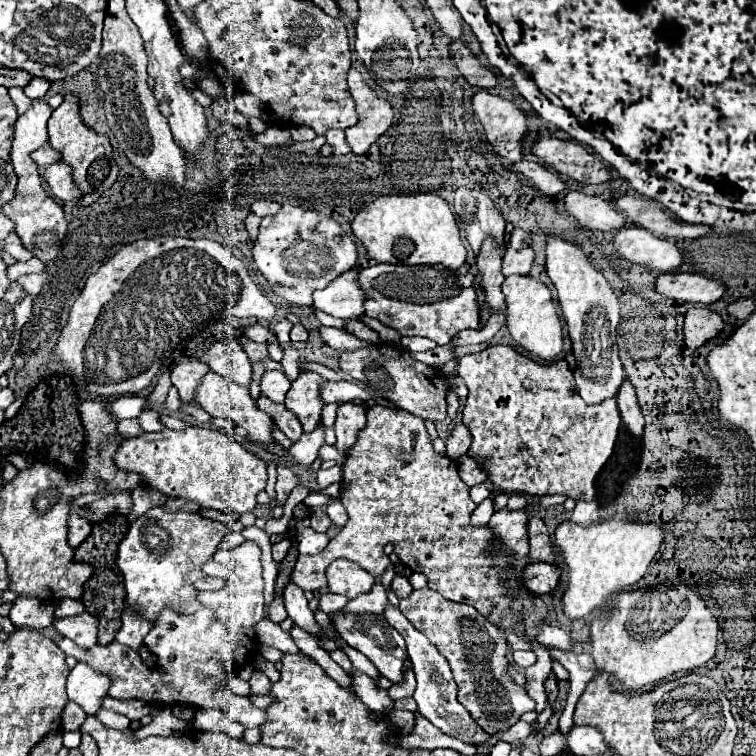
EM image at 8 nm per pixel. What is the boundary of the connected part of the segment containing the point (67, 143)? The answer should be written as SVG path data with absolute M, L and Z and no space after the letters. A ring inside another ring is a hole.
M74 93L64 95L64 101L58 109L54 109L48 121L48 137L50 145L62 153L62 161L70 163L74 181L82 189L84 195L94 191L106 191L114 185L118 177L118 165L112 157L112 145L106 135L98 135L96 131L88 129L80 117L80 99Z

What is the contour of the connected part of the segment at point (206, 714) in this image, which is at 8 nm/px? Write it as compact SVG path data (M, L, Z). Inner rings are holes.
M198 709L192 725L198 731L216 731L216 733L222 731L232 739L244 737L244 727L238 721L230 719L224 711L218 711L218 709Z

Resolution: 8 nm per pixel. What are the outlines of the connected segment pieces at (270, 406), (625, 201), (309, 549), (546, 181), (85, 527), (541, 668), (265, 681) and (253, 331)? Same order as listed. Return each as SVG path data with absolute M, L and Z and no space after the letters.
M260 393L260 397L256 399L256 405L262 409L262 411L266 411L272 419L274 419L274 423L280 427L280 431L292 441L292 443L296 443L300 437L302 437L302 423L298 421L298 417L292 413L292 411L288 411L286 409L286 405L284 403L274 403L274 401L270 401L266 395L262 395Z
M622 195L616 199L616 207L630 217L632 225L658 233L660 237L670 237L674 241L680 241L680 239L698 239L698 237L708 235L706 225L684 223L676 215L660 207L660 203L654 199Z
M306 527L304 531L298 531L298 551L302 555L316 555L328 545L330 537L326 533L318 533L312 527Z
M522 159L522 161L518 161L518 163L514 165L514 169L516 169L518 173L526 175L528 179L532 179L534 185L536 185L544 195L558 195L560 191L566 189L566 183L564 183L564 179L562 179L558 173L550 171L548 167L540 165L540 163L536 163L536 161L526 161L526 159Z
M74 511L70 513L68 529L70 529L68 531L68 543L70 543L70 547L78 547L90 535L90 523L88 521L82 521Z
M538 641L532 643L534 653L538 655L538 661L534 667L524 671L526 677L526 693L536 701L536 711L540 713L546 707L546 693L544 693L544 681L548 679L548 675L552 673L552 659L550 653L546 651L546 647L542 647Z
M254 669L254 673L252 673L252 677L250 677L248 683L250 683L252 695L266 695L272 689L270 679L262 671L258 671L258 669Z
M252 325L252 327L248 327L248 329L244 331L244 337L252 339L252 341L256 341L256 343L264 343L264 345L270 345L270 343L276 339L274 333L272 333L270 329L262 327L262 325Z

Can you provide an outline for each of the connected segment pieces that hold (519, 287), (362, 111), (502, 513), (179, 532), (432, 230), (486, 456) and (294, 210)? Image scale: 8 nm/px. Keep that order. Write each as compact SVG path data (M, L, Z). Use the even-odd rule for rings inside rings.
M508 275L502 283L506 295L506 325L514 341L532 357L552 361L564 347L564 329L550 289L530 275Z
M354 67L348 71L348 87L356 101L360 121L346 131L346 141L352 147L352 153L362 155L380 135L388 131L394 119L394 111L390 101L378 97Z
M500 509L492 515L490 519L490 529L502 537L502 545L506 545L506 551L512 555L512 551L524 559L530 551L528 547L528 521L530 515L526 509L510 511L510 509Z
M152 507L138 517L124 541L118 545L120 571L126 587L126 603L136 607L148 621L156 621L160 609L174 605L186 613L198 609L194 581L202 579L202 563L206 563L230 533L230 527L202 517L200 513L168 511L164 507Z
M434 193L420 195L386 195L364 205L352 221L354 235L378 263L404 265L446 265L458 269L466 261L466 247L448 203Z
M492 345L488 347L486 351L482 353L474 353L474 355L464 355L464 357L458 357L458 377L462 377L462 381L466 383L470 395L464 403L464 425L470 429L474 441L468 449L468 453L476 459L480 459L484 463L484 469L488 471L490 475L490 481L500 487L502 491L508 491L508 493L524 493L524 495L566 495L566 497L574 497L576 501L584 499L584 501L592 501L596 499L596 487L594 487L594 479L598 475L598 471L604 467L604 463L610 459L612 451L614 451L614 443L616 443L616 437L618 437L618 429L620 429L620 409L618 409L618 403L616 399L604 399L602 403L596 403L596 405L586 405L584 399L580 397L578 393L578 387L574 383L574 375L568 367L568 363L564 359L556 361L556 363L548 363L548 365L540 365L536 361L532 361L530 357L522 355L520 351L516 351L514 347L506 347L506 345Z
M282 205L276 215L262 219L252 253L258 271L266 277L272 291L296 307L312 307L312 293L350 271L358 259L356 243L332 217L294 205Z

